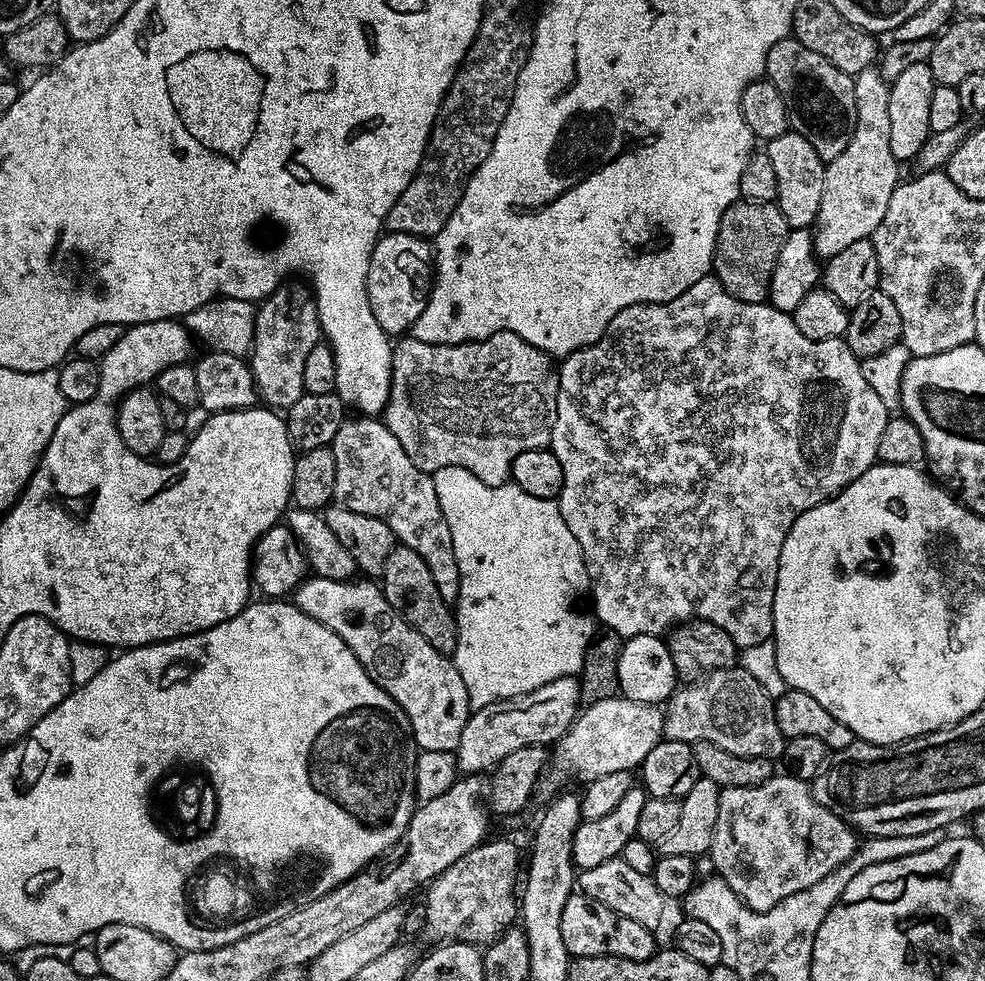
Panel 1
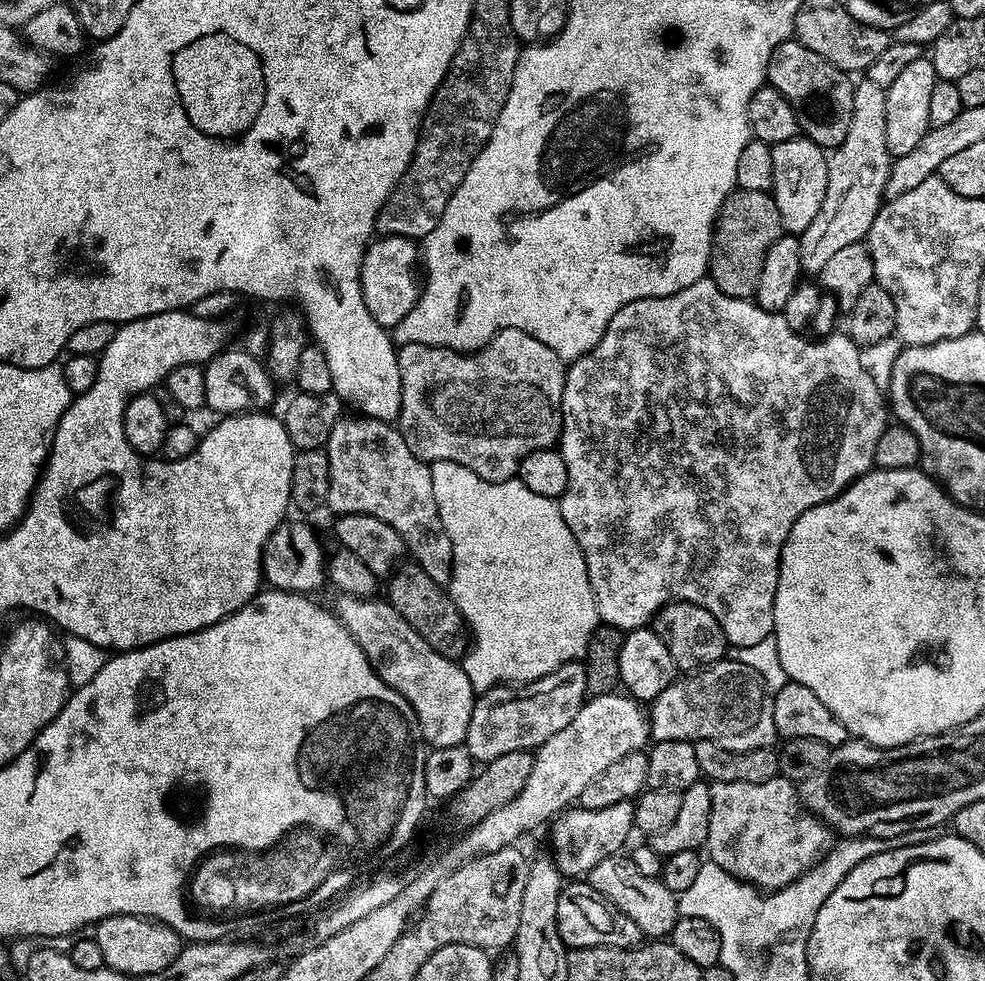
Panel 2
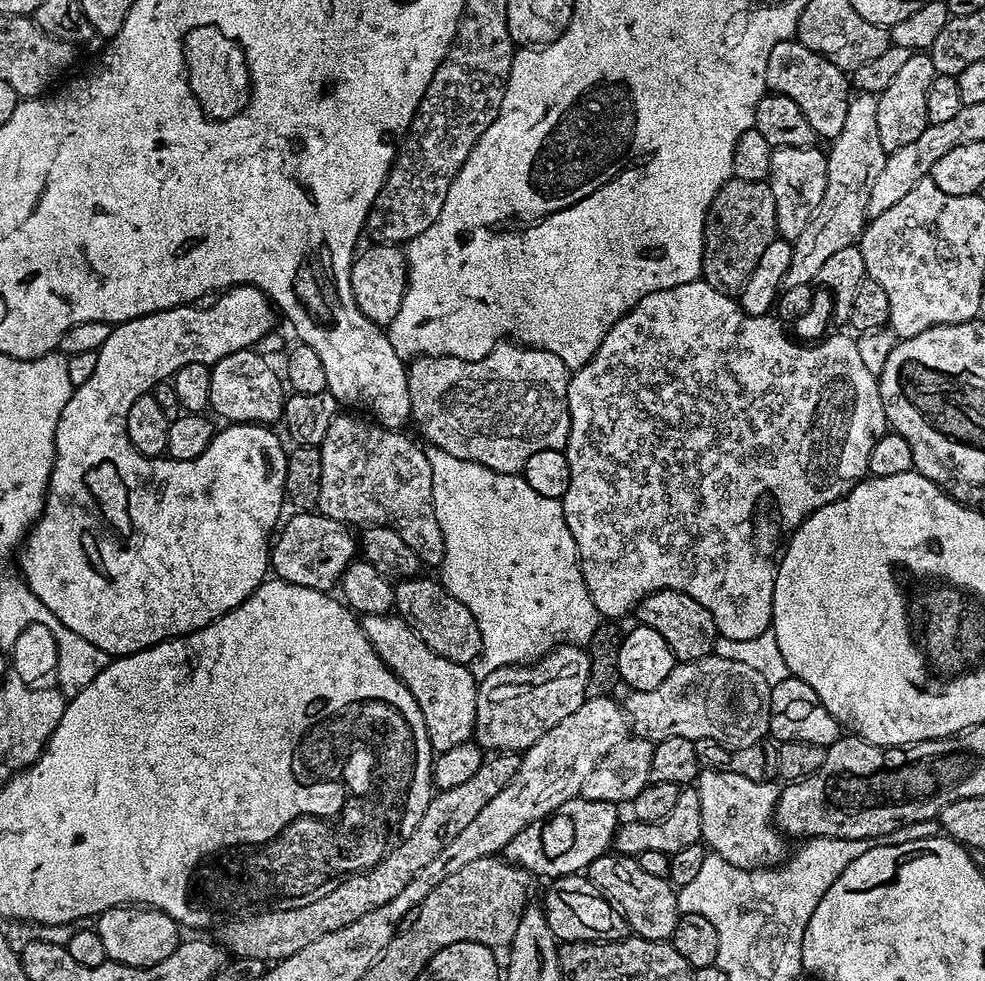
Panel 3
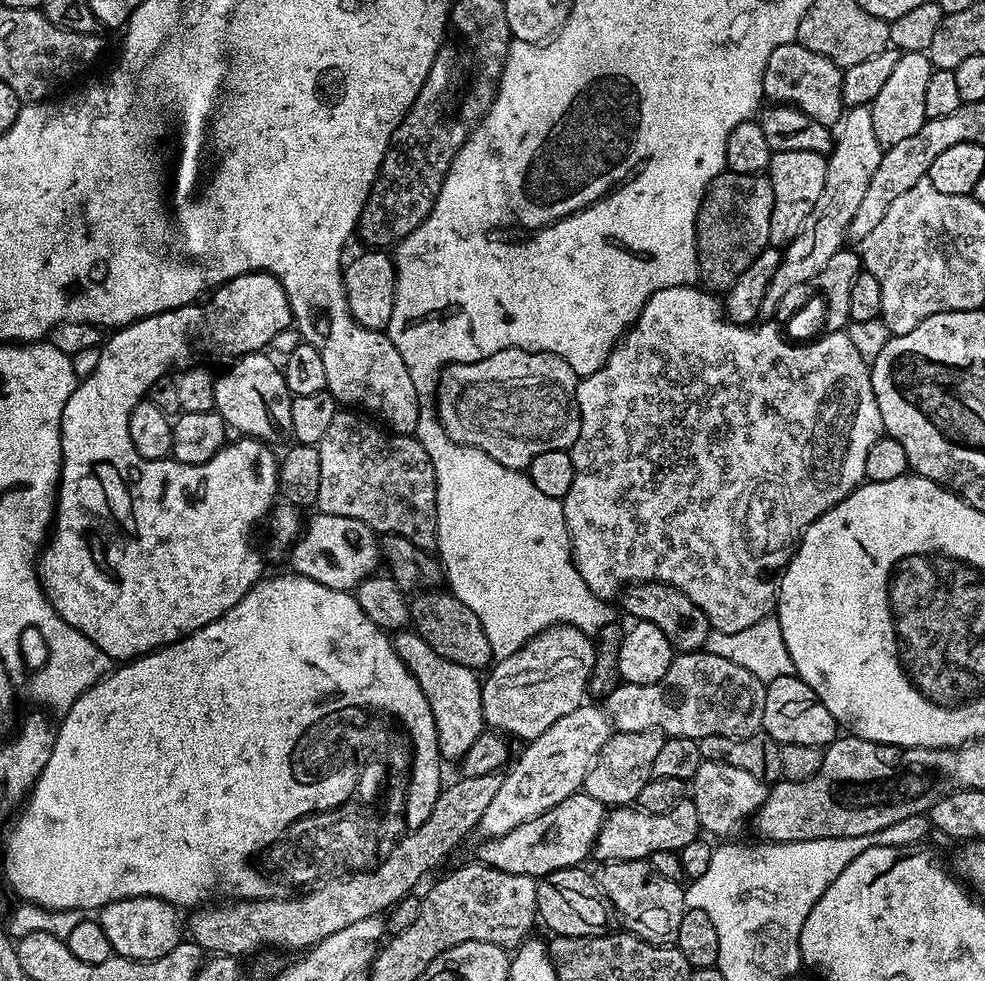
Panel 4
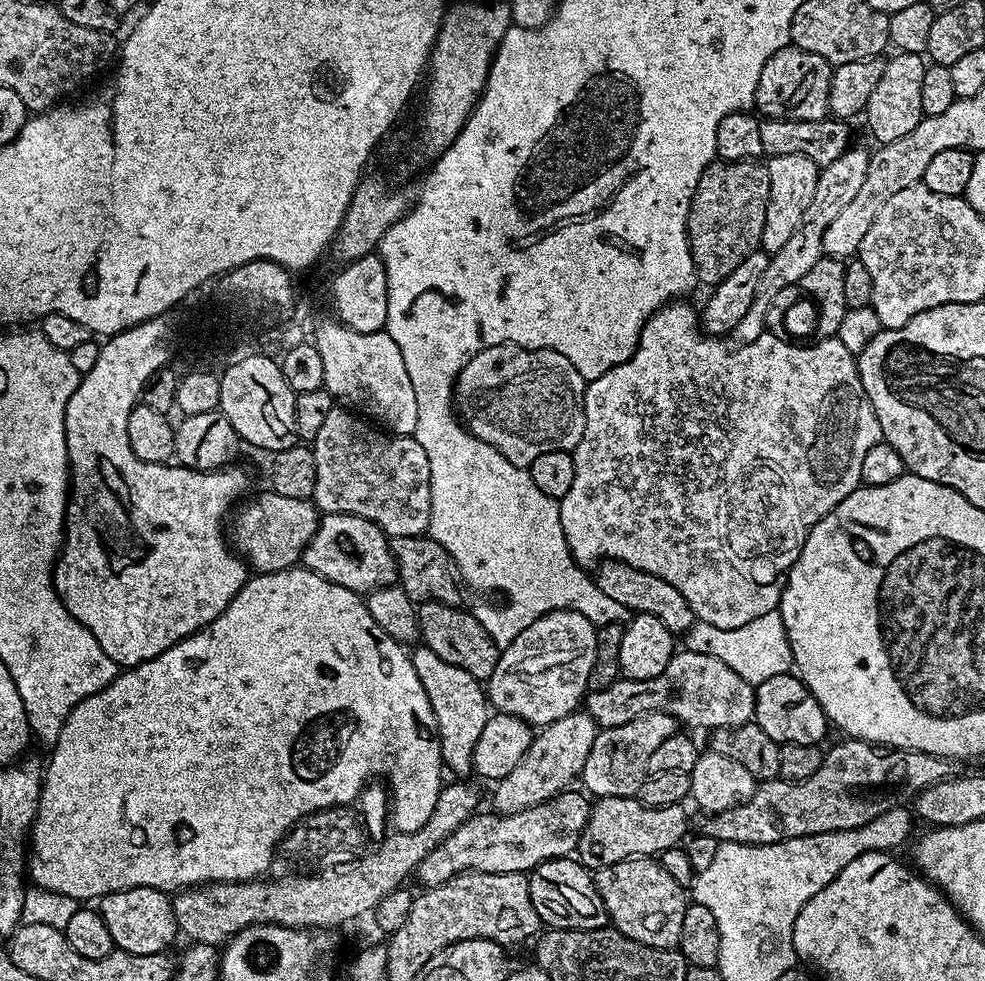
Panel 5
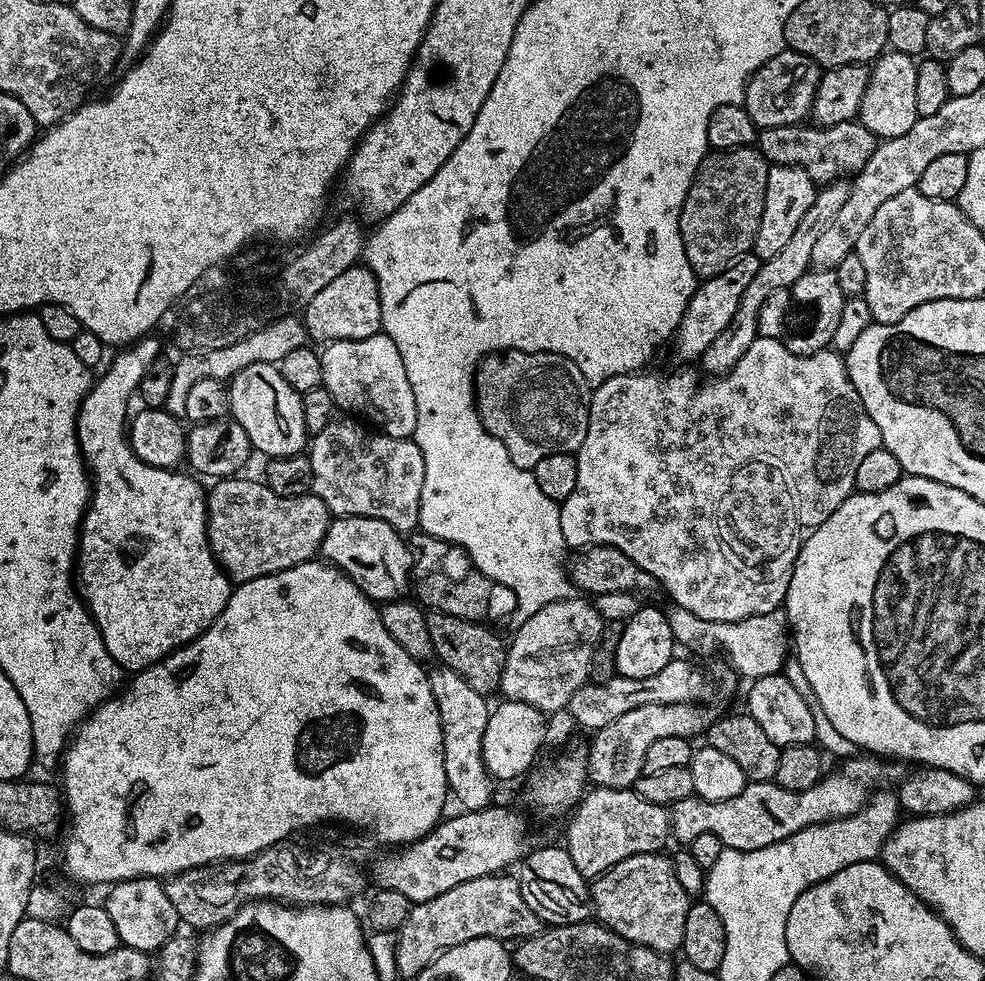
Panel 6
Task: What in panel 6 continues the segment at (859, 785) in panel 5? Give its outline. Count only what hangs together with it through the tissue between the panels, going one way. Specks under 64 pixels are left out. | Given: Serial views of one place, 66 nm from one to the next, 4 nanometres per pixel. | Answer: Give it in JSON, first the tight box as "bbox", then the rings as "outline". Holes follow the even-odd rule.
{"bbox":[670,754,901,850],"outline":[[[856,754],[853,760],[840,764],[836,772],[829,771],[820,781],[801,792],[786,790],[775,782],[749,782],[742,794],[725,800],[704,800],[695,794],[679,800],[670,808],[670,832],[684,842],[698,838],[698,834],[718,834],[726,848],[742,850],[762,850],[774,842],[782,842],[798,830],[806,830],[815,824],[825,824],[831,820],[841,820],[864,809],[872,799],[878,785],[899,781],[901,765],[885,762],[872,754]]]}

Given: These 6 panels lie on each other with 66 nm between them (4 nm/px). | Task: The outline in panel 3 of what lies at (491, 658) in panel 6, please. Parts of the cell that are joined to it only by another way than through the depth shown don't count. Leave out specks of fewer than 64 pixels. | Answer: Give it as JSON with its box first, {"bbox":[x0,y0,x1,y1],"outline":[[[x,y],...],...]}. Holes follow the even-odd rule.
{"bbox":[395,575,482,666],"outline":[[[427,575],[413,576],[411,580],[402,580],[395,585],[395,611],[408,621],[408,625],[420,635],[422,642],[434,650],[434,654],[442,654],[442,658],[450,658],[450,662],[458,662],[471,666],[480,658],[482,651],[482,630],[478,630],[478,622],[458,598],[454,598],[439,579],[427,580]]]}

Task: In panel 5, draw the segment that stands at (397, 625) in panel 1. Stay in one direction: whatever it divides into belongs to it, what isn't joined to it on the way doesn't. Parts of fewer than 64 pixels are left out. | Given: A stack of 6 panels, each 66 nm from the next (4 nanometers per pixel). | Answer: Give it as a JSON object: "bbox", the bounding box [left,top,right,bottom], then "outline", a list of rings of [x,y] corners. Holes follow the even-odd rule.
{"bbox":[410,646,490,778],"outline":[[[416,646],[410,652],[414,674],[418,674],[418,682],[422,682],[422,690],[426,690],[426,698],[430,698],[430,710],[434,710],[436,733],[440,739],[440,758],[445,769],[453,772],[453,777],[468,778],[473,775],[472,758],[478,738],[490,717],[490,705],[485,685],[466,674],[459,666],[438,658],[434,650]]]}

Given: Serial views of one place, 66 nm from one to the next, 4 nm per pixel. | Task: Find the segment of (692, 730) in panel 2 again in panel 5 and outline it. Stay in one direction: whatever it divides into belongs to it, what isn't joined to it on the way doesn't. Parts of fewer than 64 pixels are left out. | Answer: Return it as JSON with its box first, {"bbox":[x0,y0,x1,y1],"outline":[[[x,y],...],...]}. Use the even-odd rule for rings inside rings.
{"bbox":[594,650,756,728],"outline":[[[700,650],[694,652],[677,651],[666,662],[666,670],[658,674],[658,678],[649,680],[629,680],[621,678],[615,680],[606,690],[598,690],[594,693],[594,702],[600,708],[600,728],[610,726],[622,726],[647,712],[661,712],[672,716],[681,725],[689,724],[692,728],[737,728],[743,724],[753,723],[756,715],[756,690],[753,685],[748,684],[738,674],[726,666],[726,663],[718,658],[704,654]]]}

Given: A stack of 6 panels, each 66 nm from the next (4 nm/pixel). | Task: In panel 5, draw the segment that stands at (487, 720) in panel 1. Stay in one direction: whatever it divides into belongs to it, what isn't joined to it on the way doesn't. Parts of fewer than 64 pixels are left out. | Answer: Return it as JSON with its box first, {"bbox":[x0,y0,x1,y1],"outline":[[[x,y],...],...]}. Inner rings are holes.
{"bbox":[486,610,597,726],"outline":[[[557,610],[546,614],[542,618],[538,618],[529,628],[522,630],[522,634],[518,634],[518,638],[514,638],[514,642],[510,642],[503,648],[500,653],[500,661],[498,666],[494,666],[494,674],[490,674],[490,678],[486,681],[486,691],[488,693],[489,705],[497,713],[517,716],[525,723],[531,726],[547,726],[558,722],[558,718],[566,718],[572,712],[577,711],[581,707],[580,699],[586,696],[588,692],[588,679],[590,678],[590,666],[594,666],[594,650],[596,649],[596,630],[597,625],[591,624],[586,618],[582,618],[582,614],[578,614],[574,610]]]}

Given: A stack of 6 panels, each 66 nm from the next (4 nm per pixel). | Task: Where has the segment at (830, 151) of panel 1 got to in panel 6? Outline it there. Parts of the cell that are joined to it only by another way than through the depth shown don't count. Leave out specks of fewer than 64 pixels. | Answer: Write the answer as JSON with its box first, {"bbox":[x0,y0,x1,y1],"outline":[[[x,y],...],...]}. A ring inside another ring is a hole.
{"bbox":[743,50,822,129],"outline":[[[785,50],[774,54],[751,78],[744,91],[743,106],[757,129],[799,124],[812,111],[814,94],[822,75],[819,64],[801,52]]]}

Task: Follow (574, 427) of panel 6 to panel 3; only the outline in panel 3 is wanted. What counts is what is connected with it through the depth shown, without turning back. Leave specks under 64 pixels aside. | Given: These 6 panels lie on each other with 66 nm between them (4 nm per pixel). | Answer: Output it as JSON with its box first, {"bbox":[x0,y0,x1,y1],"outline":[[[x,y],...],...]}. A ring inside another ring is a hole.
{"bbox":[407,342,570,473],"outline":[[[501,342],[497,344],[486,358],[481,360],[463,360],[453,356],[417,356],[407,365],[408,389],[410,390],[410,406],[412,407],[412,420],[420,423],[420,432],[429,441],[433,448],[446,450],[446,454],[454,454],[454,458],[462,458],[470,462],[478,462],[495,472],[523,473],[526,458],[538,454],[538,450],[564,450],[568,446],[570,434],[570,410],[568,409],[568,381],[570,369],[554,354],[541,348],[525,346],[519,342]]]}

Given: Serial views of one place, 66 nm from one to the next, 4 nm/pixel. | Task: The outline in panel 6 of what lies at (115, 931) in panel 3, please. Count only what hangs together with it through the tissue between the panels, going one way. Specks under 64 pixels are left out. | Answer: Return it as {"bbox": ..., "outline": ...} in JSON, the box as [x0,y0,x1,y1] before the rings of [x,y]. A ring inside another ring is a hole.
{"bbox":[102,876,182,953],"outline":[[[151,876],[119,880],[117,884],[107,889],[108,897],[102,900],[105,910],[114,921],[118,929],[118,938],[121,945],[134,950],[155,953],[167,940],[177,935],[182,921],[180,915],[174,910],[174,902],[166,894],[164,884]]]}

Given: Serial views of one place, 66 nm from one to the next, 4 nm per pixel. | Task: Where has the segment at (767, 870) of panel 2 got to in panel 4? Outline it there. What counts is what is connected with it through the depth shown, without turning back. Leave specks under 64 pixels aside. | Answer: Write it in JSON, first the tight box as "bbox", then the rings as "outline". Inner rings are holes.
{"bbox":[690,760,769,838],"outline":[[[701,760],[698,770],[690,781],[690,799],[694,810],[698,810],[701,829],[705,833],[713,832],[720,838],[732,838],[743,826],[744,820],[751,821],[762,802],[768,796],[769,785],[764,784],[754,774],[738,770],[721,760]]]}

